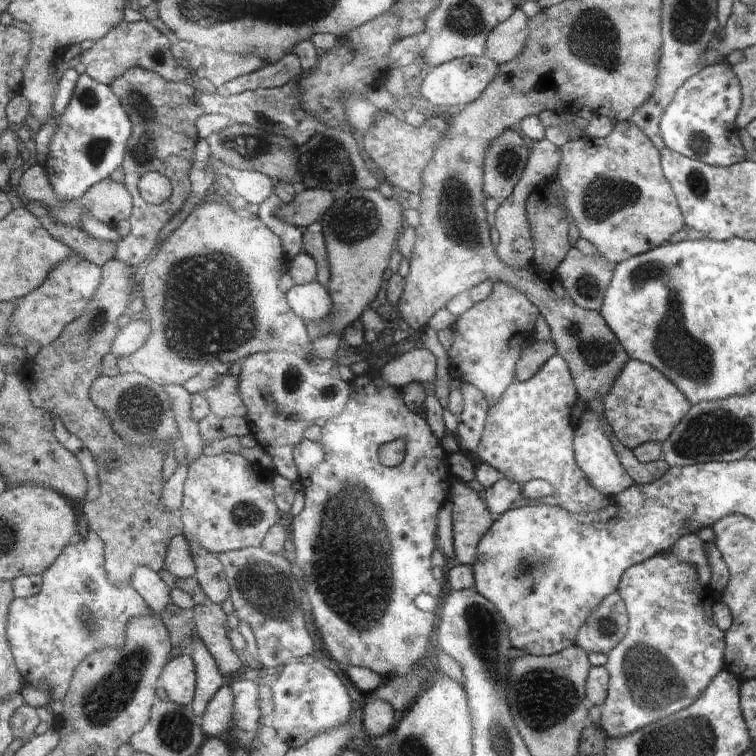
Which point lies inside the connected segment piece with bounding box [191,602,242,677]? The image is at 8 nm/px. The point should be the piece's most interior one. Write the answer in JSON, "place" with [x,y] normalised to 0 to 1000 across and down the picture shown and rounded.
{"place":[278,821]}

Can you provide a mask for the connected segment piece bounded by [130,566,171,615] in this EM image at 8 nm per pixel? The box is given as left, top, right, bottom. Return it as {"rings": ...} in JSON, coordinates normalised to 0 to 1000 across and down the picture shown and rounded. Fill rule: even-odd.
{"rings":[[[196,749],[180,751],[172,771],[180,779],[180,783],[189,788],[198,802],[201,812],[214,812],[220,807],[220,802],[226,798],[225,778],[217,771],[210,757],[198,754]]]}

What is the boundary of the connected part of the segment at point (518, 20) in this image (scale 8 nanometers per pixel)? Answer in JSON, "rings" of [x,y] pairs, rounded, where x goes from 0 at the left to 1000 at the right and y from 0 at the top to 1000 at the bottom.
{"rings":[[[683,12],[677,21],[653,34],[643,52],[643,75],[649,75],[660,86],[680,79],[690,71],[690,63],[701,45],[697,21],[690,12]]]}

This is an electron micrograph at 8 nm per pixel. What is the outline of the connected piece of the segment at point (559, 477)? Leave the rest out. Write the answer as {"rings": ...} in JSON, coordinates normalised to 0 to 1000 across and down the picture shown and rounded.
{"rings":[[[730,470],[701,501],[675,507],[660,532],[647,538],[628,599],[639,612],[648,614],[688,643],[704,634],[722,636],[734,647],[730,661],[751,677],[798,676],[808,665],[807,657],[780,643],[759,611],[759,569],[754,553],[765,529],[766,517],[761,513],[750,478],[746,472]]]}

